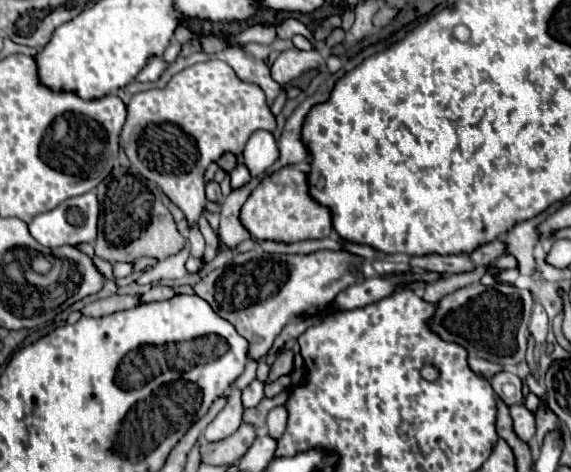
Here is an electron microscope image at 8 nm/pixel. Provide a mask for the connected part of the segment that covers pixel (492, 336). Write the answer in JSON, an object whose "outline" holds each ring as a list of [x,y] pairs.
{"outline":[[[470,284],[444,296],[438,302],[438,312],[430,326],[444,340],[462,344],[470,354],[478,358],[502,364],[518,366],[526,358],[528,350],[528,324],[532,318],[532,294],[528,288],[518,288],[514,284]]]}

